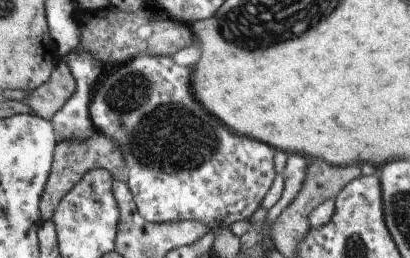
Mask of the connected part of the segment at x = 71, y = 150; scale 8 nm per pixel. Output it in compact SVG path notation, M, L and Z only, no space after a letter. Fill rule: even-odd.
M93 132L87 141L63 141L57 140L52 152L52 161L49 174L45 181L45 186L39 197L38 209L40 220L50 220L53 209L61 200L61 197L87 172L87 169L103 166L110 172L115 181L126 180L125 161L121 149L113 139L101 133Z

